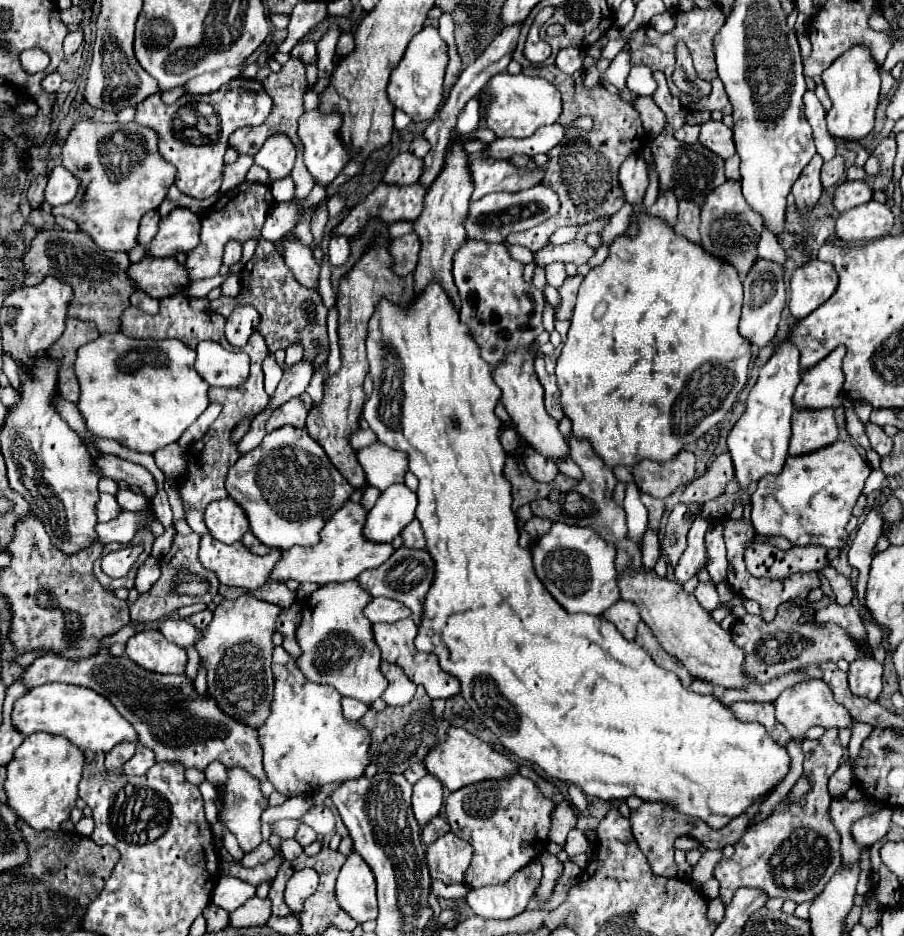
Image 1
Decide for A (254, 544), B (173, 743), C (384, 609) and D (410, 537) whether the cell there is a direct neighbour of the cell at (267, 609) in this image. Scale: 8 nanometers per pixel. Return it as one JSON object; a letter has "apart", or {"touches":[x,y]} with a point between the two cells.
{"A":"apart","B":{"touches":[229,714]},"C":"apart","D":"apart"}

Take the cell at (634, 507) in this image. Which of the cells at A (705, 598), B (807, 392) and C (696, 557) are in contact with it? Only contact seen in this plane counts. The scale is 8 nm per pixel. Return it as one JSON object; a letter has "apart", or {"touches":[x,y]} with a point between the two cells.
{"A":"apart","B":"apart","C":"apart"}

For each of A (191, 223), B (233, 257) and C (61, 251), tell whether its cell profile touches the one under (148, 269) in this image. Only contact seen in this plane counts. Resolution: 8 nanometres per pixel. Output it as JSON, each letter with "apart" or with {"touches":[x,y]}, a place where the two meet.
{"A":{"touches":[160,257]},"B":"apart","C":{"touches":[130,277]}}

